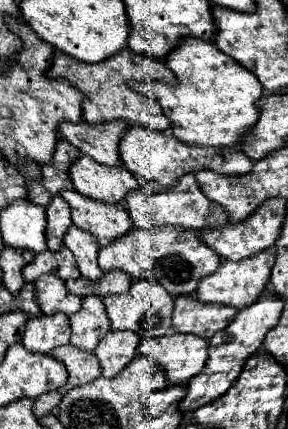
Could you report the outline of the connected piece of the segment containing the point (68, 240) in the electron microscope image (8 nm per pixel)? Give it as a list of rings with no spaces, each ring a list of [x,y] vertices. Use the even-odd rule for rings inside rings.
[[[73,225],[65,233],[63,241],[71,249],[71,253],[75,255],[81,277],[85,277],[89,281],[97,281],[103,275],[101,267],[97,265],[97,255],[99,255],[99,249],[101,249],[101,243],[97,241],[97,237],[93,237],[91,233]]]

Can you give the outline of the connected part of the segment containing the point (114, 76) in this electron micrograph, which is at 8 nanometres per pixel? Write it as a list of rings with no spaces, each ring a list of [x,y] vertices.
[[[125,47],[123,51],[119,51],[115,57],[107,59],[107,61],[87,65],[87,63],[79,63],[75,59],[69,59],[69,55],[65,55],[61,51],[55,51],[53,65],[47,73],[49,73],[49,77],[67,79],[73,87],[77,87],[81,93],[85,93],[83,119],[91,125],[125,121],[129,125],[145,125],[145,127],[151,127],[151,129],[161,131],[161,133],[165,133],[171,127],[171,121],[163,115],[163,111],[155,99],[149,99],[141,93],[135,93],[127,85],[131,81],[149,81],[149,79],[161,81],[161,83],[175,83],[173,71],[169,71],[169,67],[163,61],[151,59],[147,55],[137,55]]]

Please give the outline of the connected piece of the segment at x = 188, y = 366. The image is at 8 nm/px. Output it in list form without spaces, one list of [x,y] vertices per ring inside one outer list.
[[[171,333],[165,337],[143,339],[137,353],[153,357],[165,369],[171,385],[183,385],[201,373],[207,359],[207,341],[195,335]]]

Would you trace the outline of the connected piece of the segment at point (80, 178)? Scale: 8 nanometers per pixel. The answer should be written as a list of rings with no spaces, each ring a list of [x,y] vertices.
[[[83,155],[71,165],[75,191],[103,203],[125,203],[127,193],[139,189],[139,181],[125,167],[105,167]]]

